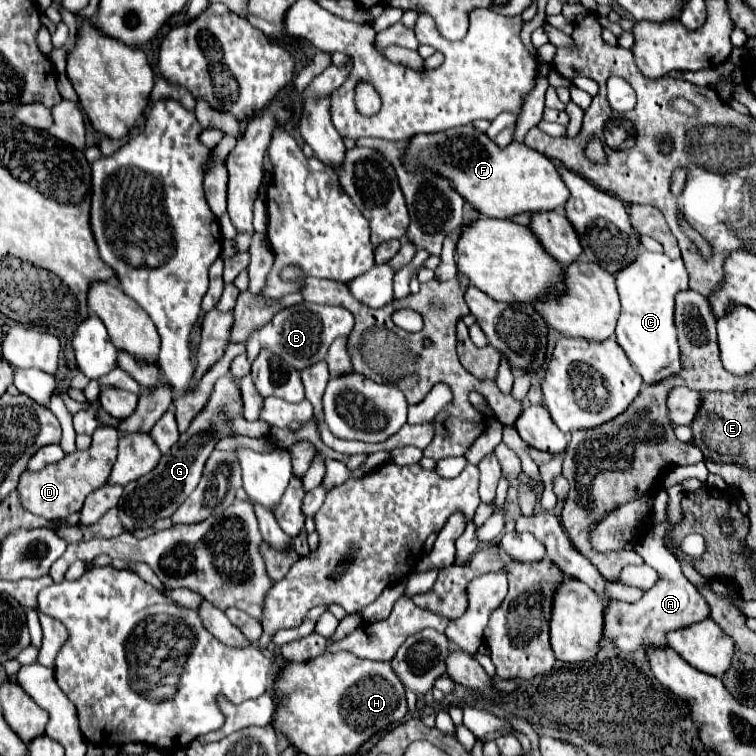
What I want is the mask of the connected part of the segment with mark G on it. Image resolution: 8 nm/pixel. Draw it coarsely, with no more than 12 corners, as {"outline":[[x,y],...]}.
{"outline":[[220,377],[206,407],[118,503],[128,529],[170,517],[198,487],[216,441],[264,437]]}

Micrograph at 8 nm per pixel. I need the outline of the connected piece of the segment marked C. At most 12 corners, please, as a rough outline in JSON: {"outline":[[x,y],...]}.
{"outline":[[642,251],[616,273],[616,341],[652,385],[680,369],[682,259]]}

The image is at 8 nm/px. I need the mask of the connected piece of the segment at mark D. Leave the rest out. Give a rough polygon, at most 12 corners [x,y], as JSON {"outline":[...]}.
{"outline":[[98,427],[74,451],[18,481],[26,511],[60,519],[106,483],[118,437]]}

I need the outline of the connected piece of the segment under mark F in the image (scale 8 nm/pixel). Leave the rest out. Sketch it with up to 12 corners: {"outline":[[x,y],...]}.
{"outline":[[472,123],[410,137],[410,173],[510,219],[570,195],[546,155]]}

